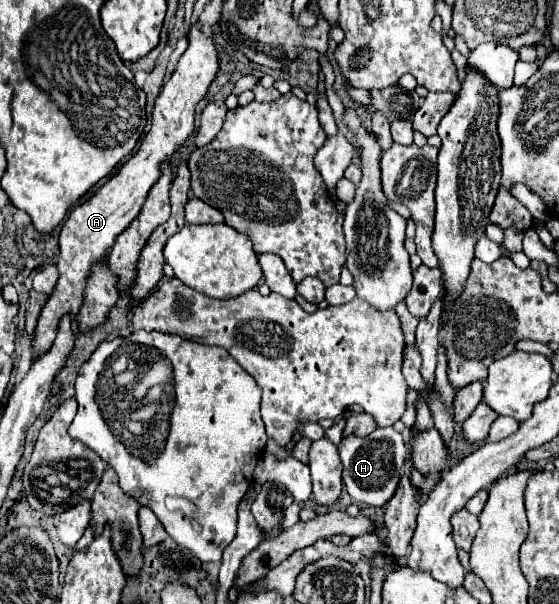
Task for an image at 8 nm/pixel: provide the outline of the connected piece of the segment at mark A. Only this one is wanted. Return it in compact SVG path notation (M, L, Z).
M193 25L189 31L189 47L181 55L175 73L163 85L157 97L151 129L147 137L143 139L139 151L131 159L127 159L121 165L121 169L105 185L101 185L87 201L73 207L73 211L69 213L61 229L61 235L59 235L61 255L57 261L59 281L37 319L35 337L33 337L33 357L39 357L45 351L49 351L57 335L59 319L63 315L71 315L71 329L73 329L73 335L77 335L79 329L77 329L75 315L81 307L83 287L85 287L89 269L111 251L117 235L123 233L123 229L127 229L127 225L139 215L143 207L143 199L147 199L149 187L155 183L155 179L159 179L159 165L163 161L169 161L177 153L177 147L193 133L195 107L205 97L211 81L217 75L217 69L219 69L219 51L213 39L205 39L201 31L197 29L197 25Z

